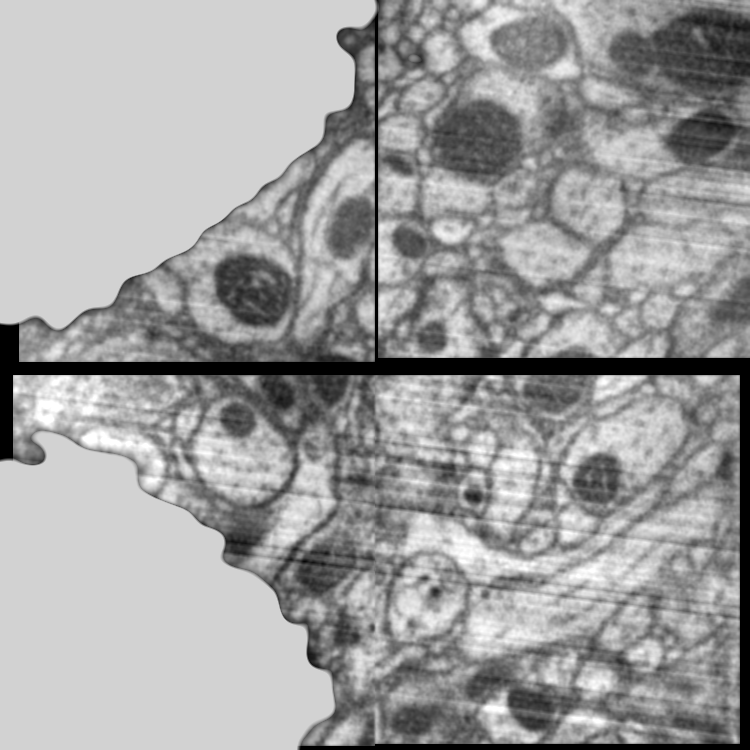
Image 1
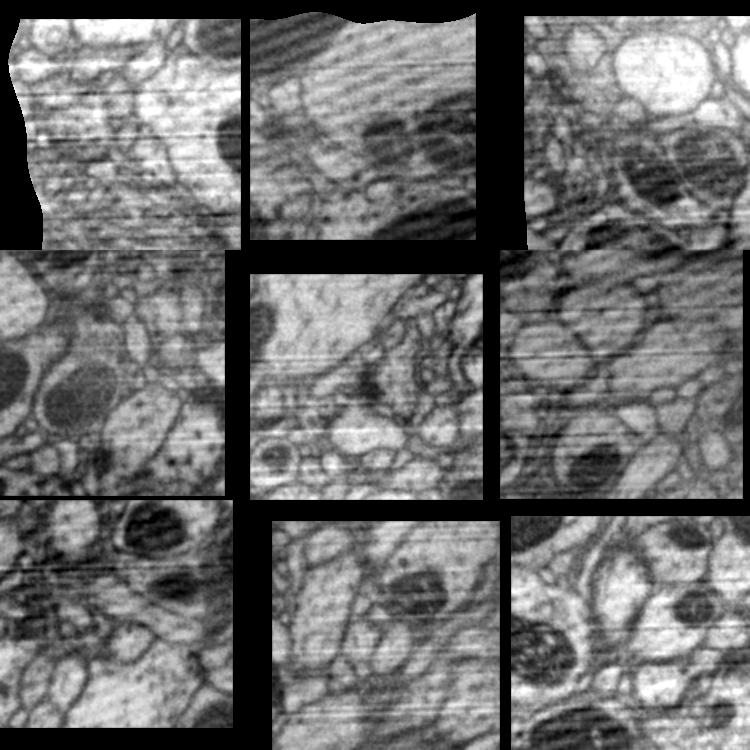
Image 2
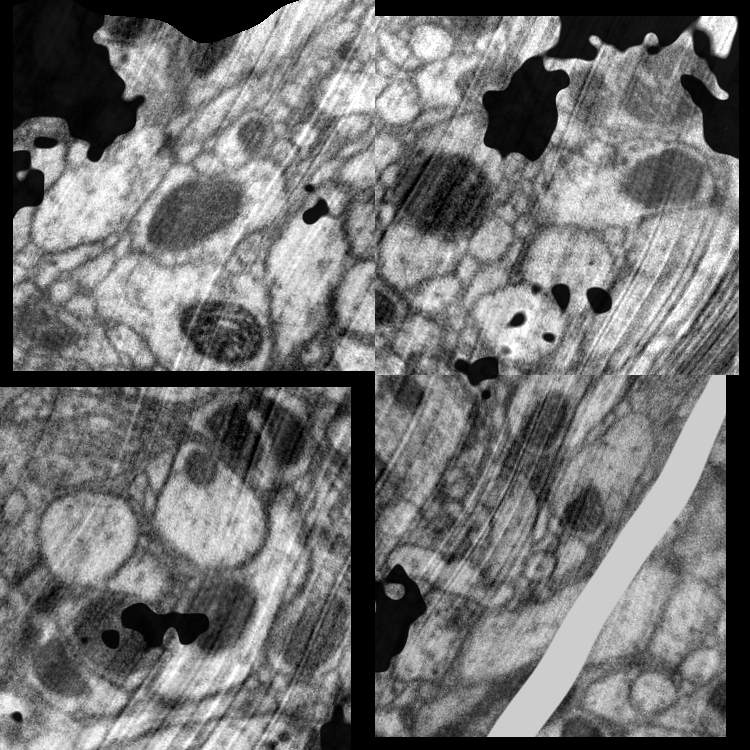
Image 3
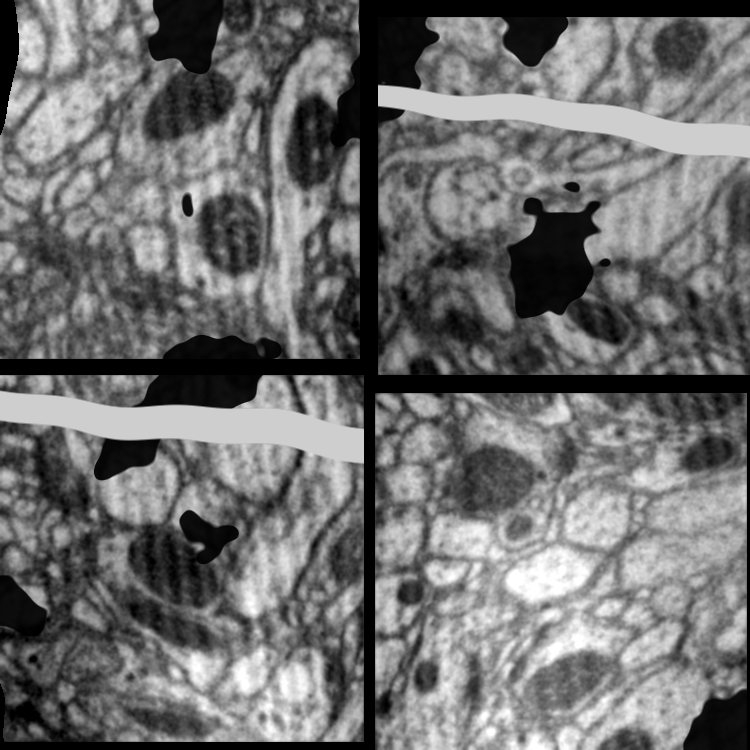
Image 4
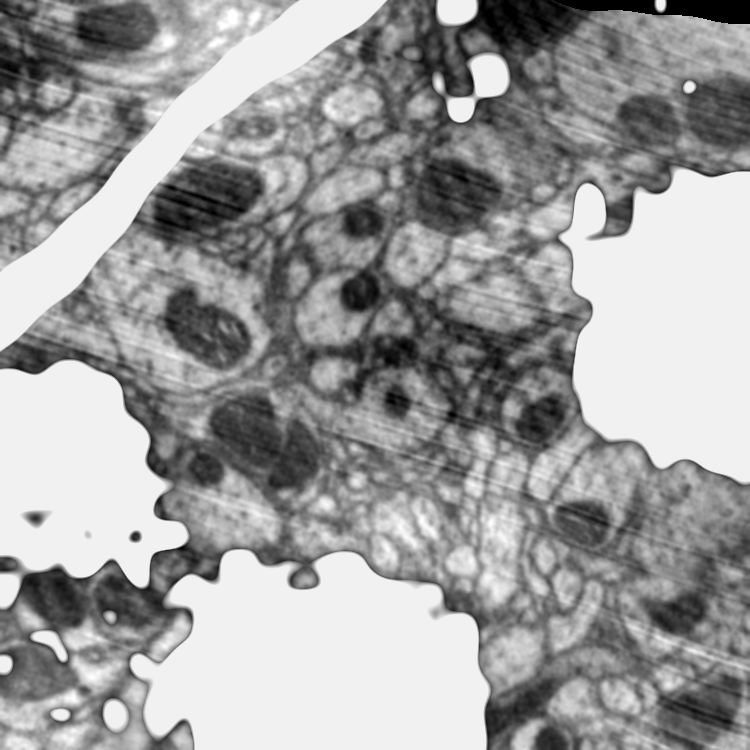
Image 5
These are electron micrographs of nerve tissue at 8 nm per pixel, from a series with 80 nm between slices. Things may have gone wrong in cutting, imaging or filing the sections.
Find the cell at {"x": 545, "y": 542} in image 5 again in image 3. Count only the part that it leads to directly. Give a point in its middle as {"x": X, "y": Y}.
{"x": 540, "y": 566}

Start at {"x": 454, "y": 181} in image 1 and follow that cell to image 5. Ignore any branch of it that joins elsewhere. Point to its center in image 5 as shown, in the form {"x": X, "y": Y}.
{"x": 412, "y": 254}

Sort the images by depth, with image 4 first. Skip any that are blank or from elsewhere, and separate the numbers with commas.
4, 1, 3, 2, 5

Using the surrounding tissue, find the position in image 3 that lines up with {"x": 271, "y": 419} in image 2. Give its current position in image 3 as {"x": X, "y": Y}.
{"x": 246, "y": 94}

